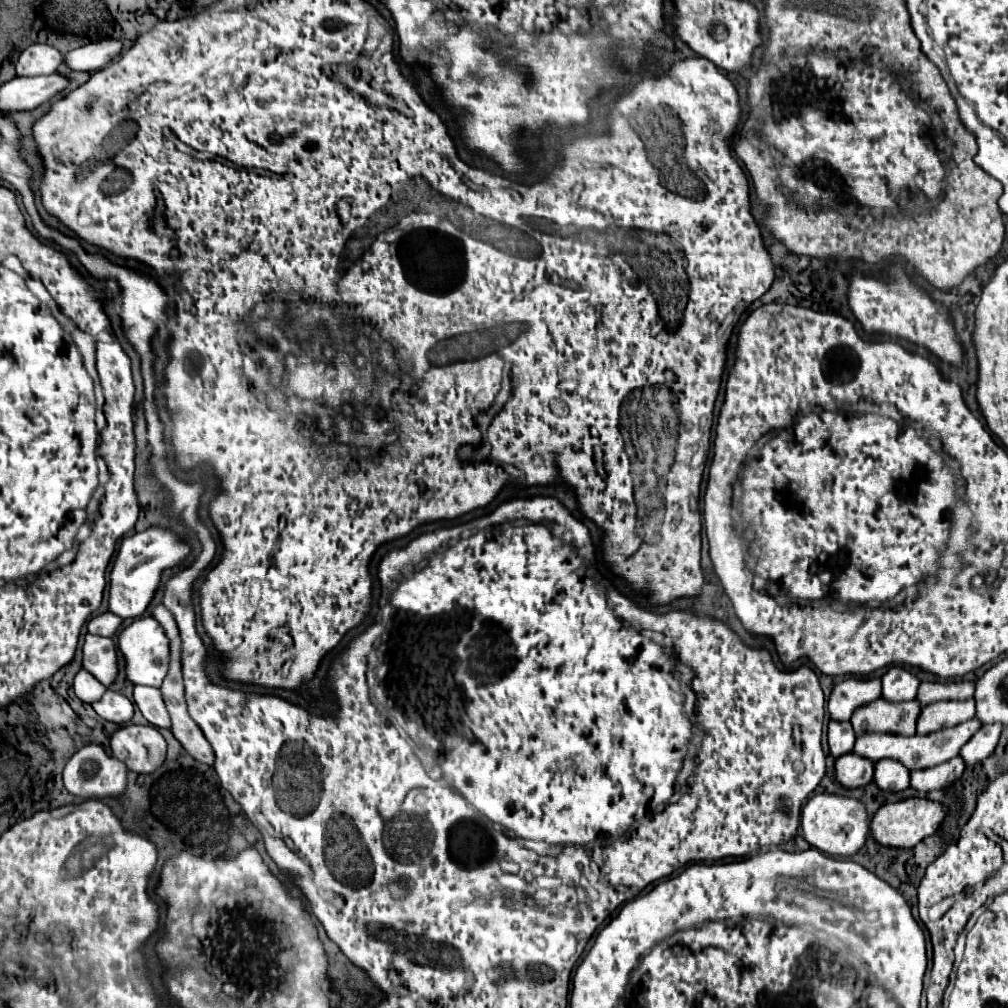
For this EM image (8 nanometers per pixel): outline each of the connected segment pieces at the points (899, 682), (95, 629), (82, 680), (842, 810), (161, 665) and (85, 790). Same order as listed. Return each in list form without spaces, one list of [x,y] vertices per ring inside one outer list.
[[[890,667],[888,673],[882,677],[882,697],[890,701],[910,701],[916,697],[918,691],[918,677],[902,667]]]
[[[102,613],[88,621],[88,633],[102,635],[102,637],[114,637],[114,633],[120,629],[120,625],[122,625],[122,617],[114,615],[114,613]]]
[[[80,669],[80,673],[74,679],[74,693],[80,701],[94,703],[102,697],[102,693],[106,693],[106,687],[100,681],[96,681],[96,677],[90,675],[86,669]]]
[[[836,793],[814,795],[804,805],[802,815],[800,815],[800,823],[802,823],[804,839],[812,847],[816,847],[828,855],[840,855],[840,857],[854,855],[864,847],[864,843],[870,835],[870,819],[868,819],[866,805],[854,797],[842,797]]]
[[[140,617],[130,627],[120,633],[120,651],[126,657],[126,675],[134,685],[160,687],[168,675],[170,665],[170,639],[166,637],[162,625],[154,617]]]
[[[84,745],[80,751],[76,751],[70,761],[64,767],[62,781],[68,793],[82,797],[82,799],[106,799],[106,797],[122,797],[126,793],[126,765],[118,761],[116,757],[106,755],[106,751],[100,745]]]

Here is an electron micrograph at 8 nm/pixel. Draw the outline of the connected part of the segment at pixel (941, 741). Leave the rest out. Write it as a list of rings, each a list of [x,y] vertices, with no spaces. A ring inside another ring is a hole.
[[[972,717],[956,727],[948,727],[948,729],[940,729],[940,731],[934,731],[934,733],[928,733],[928,735],[912,735],[912,737],[906,737],[906,735],[896,735],[896,733],[876,733],[876,731],[868,731],[864,735],[860,735],[856,739],[856,745],[854,745],[854,753],[862,755],[862,757],[870,757],[872,761],[880,761],[884,757],[890,757],[890,759],[896,759],[900,763],[904,763],[910,771],[912,769],[926,769],[926,767],[932,767],[932,765],[940,765],[952,757],[956,757],[962,749],[962,745],[982,727],[982,723]]]

